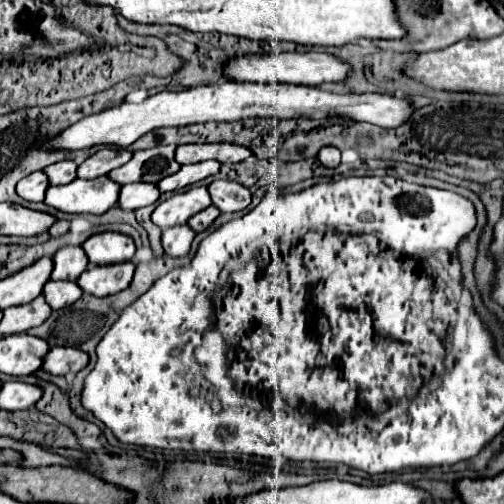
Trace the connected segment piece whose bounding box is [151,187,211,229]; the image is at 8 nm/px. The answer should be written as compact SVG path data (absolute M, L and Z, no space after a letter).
M193 187L185 193L175 193L167 201L163 201L151 215L153 223L161 229L183 225L187 223L195 213L207 209L211 205L211 195L205 187Z

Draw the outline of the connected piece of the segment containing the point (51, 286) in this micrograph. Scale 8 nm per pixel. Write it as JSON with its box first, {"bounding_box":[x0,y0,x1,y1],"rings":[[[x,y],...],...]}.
{"bounding_box":[43,281,83,309],"rings":[[[47,281],[43,287],[43,297],[53,309],[73,305],[81,295],[83,295],[81,287],[71,281]]]}

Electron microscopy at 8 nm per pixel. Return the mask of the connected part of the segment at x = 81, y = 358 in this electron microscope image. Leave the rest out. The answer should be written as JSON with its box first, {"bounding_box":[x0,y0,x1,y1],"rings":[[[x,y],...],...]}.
{"bounding_box":[43,347,89,375],"rings":[[[53,347],[45,361],[43,369],[51,375],[65,375],[65,373],[77,373],[89,363],[89,355],[75,347]]]}

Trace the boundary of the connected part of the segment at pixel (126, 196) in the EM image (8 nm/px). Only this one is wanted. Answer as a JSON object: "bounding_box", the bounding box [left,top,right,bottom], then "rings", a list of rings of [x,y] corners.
{"bounding_box":[119,181,161,211],"rings":[[[139,181],[139,185],[123,185],[121,187],[119,205],[121,205],[121,209],[137,211],[141,207],[155,203],[159,199],[159,195],[161,195],[161,191],[157,185],[143,185],[143,181]]]}

